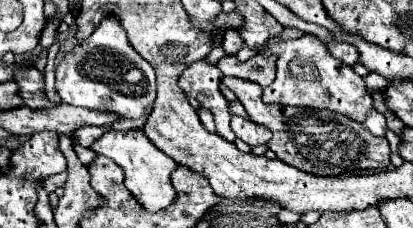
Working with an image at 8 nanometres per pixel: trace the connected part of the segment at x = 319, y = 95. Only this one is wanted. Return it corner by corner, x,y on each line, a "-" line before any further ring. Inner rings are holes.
281,35
269,37
263,55
277,57
277,77
269,87
263,89
265,103
327,109
333,113
341,113
353,121
365,121
371,113
373,99
367,93
363,77
357,75
341,59
335,59
315,35
301,35
289,41
281,41

